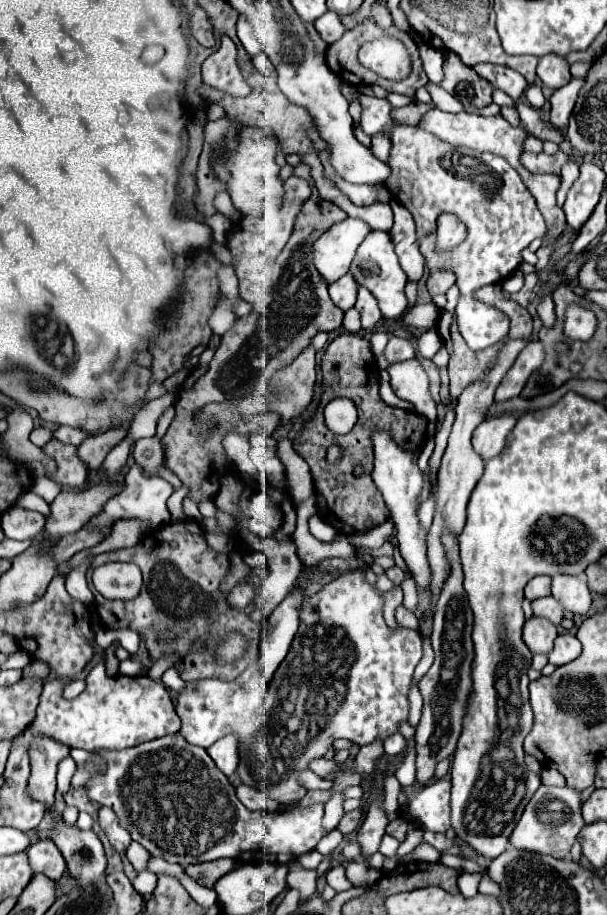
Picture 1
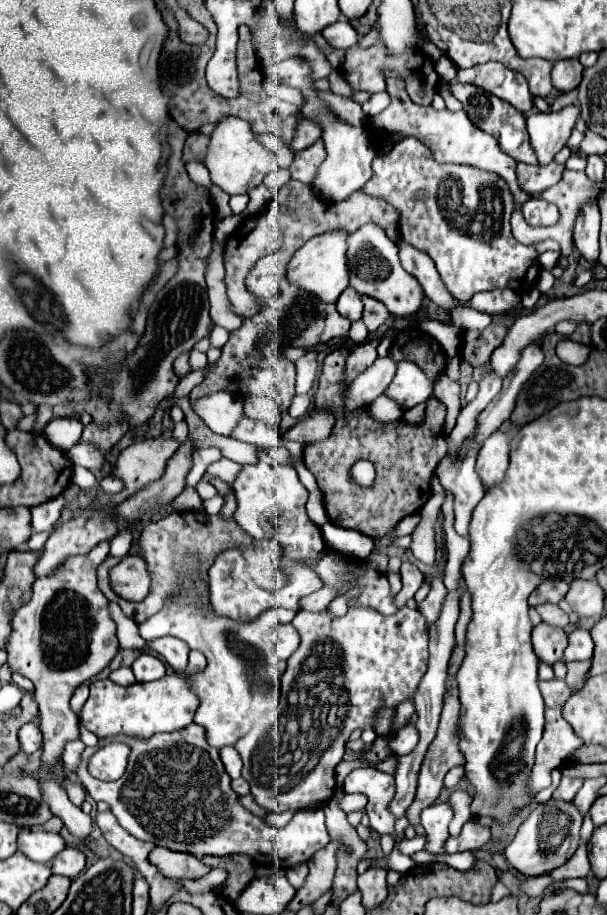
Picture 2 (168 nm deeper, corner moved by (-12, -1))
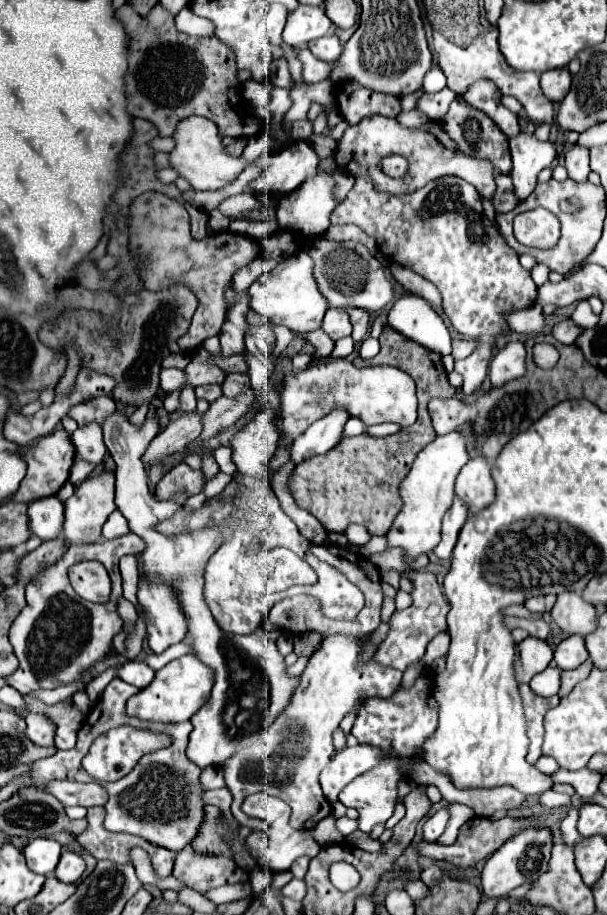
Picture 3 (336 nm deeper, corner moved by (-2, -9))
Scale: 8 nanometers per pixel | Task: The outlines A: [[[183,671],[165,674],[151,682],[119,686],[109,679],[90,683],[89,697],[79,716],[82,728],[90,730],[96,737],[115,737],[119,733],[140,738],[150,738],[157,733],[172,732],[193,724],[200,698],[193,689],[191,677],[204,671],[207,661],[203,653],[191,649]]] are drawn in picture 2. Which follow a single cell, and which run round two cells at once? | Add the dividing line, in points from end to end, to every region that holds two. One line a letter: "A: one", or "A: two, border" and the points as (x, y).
A: one

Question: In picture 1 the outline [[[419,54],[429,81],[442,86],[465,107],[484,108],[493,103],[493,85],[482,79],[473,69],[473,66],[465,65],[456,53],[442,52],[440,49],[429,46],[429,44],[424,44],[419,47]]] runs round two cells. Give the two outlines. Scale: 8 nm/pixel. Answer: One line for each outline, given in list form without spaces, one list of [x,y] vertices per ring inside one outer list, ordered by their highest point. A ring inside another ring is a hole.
[[[424,44],[419,47],[419,54],[429,81],[440,84],[444,77],[444,52]]]
[[[451,51],[444,52],[444,77],[439,86],[465,107],[484,108],[493,103],[493,85]]]

